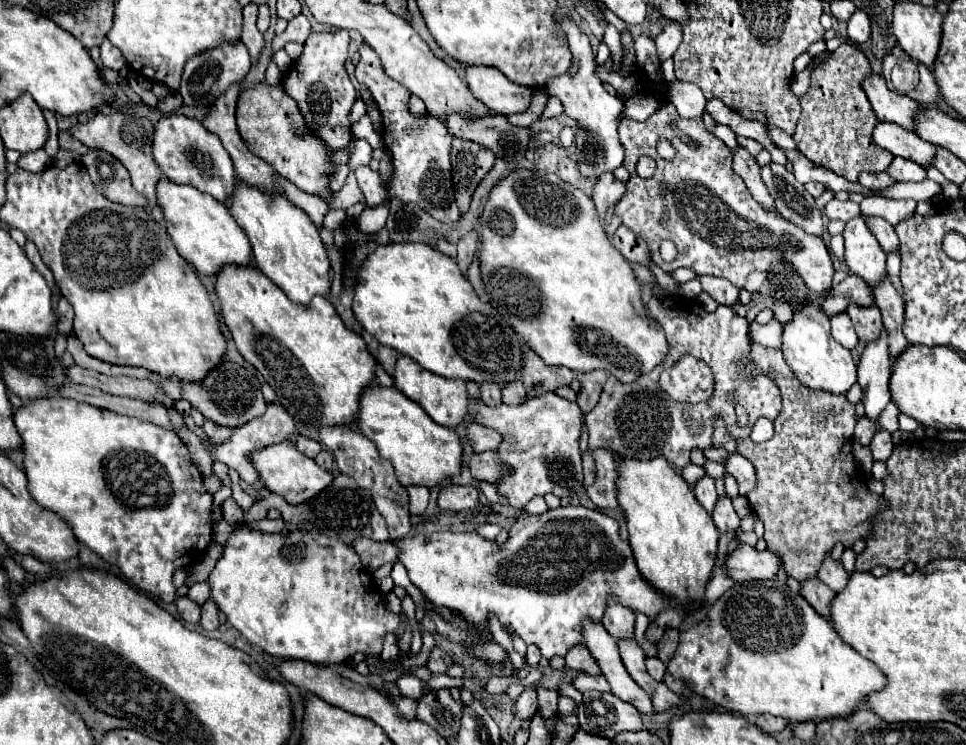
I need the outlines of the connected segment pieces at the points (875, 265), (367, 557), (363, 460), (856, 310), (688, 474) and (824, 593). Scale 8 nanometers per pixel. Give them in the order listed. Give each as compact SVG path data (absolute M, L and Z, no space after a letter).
M862 216L846 222L842 236L846 240L846 264L850 272L864 278L868 286L876 286L886 276L886 254Z
M358 538L354 542L354 550L362 560L362 566L366 570L376 570L388 562L398 562L398 546L394 546L392 540L386 542L374 542L370 538Z
M322 426L318 430L318 434L320 434L320 442L336 458L340 474L346 474L346 476L354 478L360 488L364 488L372 494L372 500L374 500L376 508L380 510L380 516L386 520L390 538L392 540L404 538L410 532L410 526L412 526L410 524L410 514L408 514L408 494L406 494L406 488L400 486L400 482L396 482L392 464L388 464L386 460L380 458L376 446L368 438L364 438L360 432L356 432L348 426Z
M850 304L846 308L846 314L852 318L852 324L856 328L856 334L862 342L872 342L880 336L882 330L882 318L878 308L862 308L856 304Z
M686 464L682 468L682 478L688 482L688 484L694 484L696 478L702 478L704 476L704 468L702 466L696 466L696 464Z
M806 578L800 582L800 594L808 600L808 604L824 618L828 618L828 602L832 600L834 592L824 586L818 578Z

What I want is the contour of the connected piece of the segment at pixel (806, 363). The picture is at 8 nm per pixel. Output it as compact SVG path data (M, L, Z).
M808 298L802 304L792 306L794 318L784 326L782 352L784 360L798 378L798 382L812 390L826 390L832 394L846 394L856 384L856 364L850 350L840 346L830 334L830 320L824 314L818 300Z

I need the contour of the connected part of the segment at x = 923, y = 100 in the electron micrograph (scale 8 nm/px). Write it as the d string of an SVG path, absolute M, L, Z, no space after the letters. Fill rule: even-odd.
M918 64L918 70L920 70L920 82L912 92L908 92L908 96L912 100L920 102L922 106L926 106L926 104L932 104L938 98L938 86L934 82L932 72L924 64Z

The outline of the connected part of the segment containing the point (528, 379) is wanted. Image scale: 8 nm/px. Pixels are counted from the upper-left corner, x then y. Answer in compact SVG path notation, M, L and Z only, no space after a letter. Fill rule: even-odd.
M532 350L524 352L524 360L522 360L522 370L520 370L520 378L522 384L526 388L528 396L536 396L536 394L544 394L544 392L552 392L560 386L568 386L574 378L574 372L568 368L552 368L548 364L544 364Z

